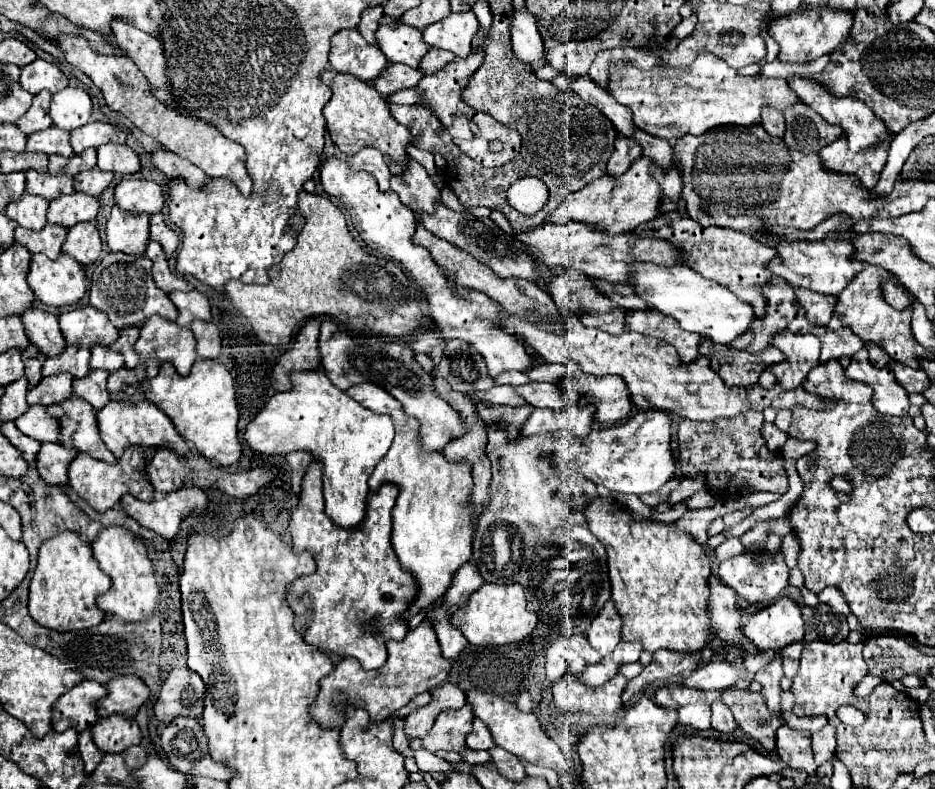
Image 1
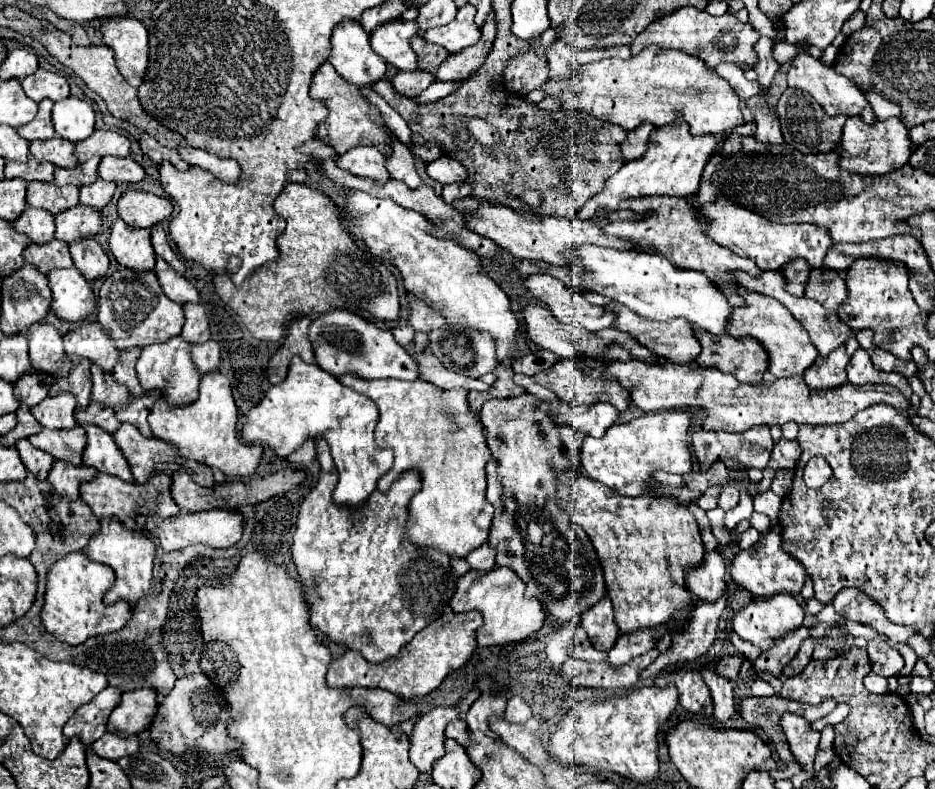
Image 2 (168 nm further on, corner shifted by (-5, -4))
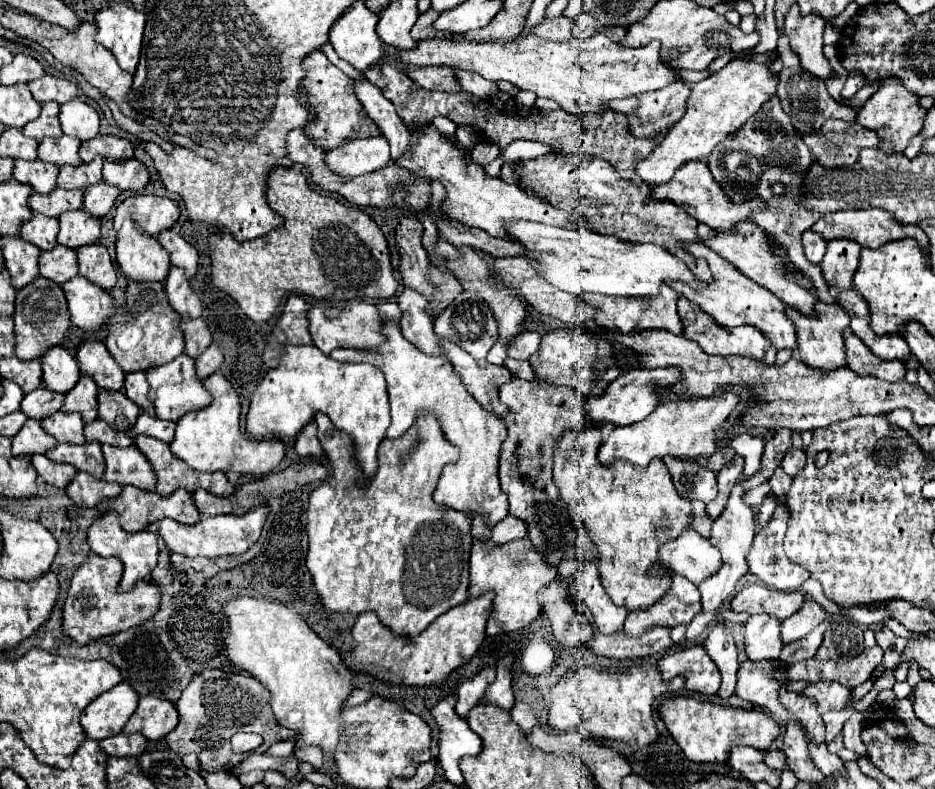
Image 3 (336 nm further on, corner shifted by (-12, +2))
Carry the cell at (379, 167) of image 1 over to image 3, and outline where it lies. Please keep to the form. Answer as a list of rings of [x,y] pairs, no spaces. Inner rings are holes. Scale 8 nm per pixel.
[[[385,137],[353,139],[337,149],[327,151],[327,163],[339,175],[365,175],[389,163],[389,143]]]

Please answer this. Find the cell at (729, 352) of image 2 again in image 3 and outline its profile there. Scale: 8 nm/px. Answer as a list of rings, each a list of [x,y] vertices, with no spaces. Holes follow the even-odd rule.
[[[685,297],[679,299],[679,315],[681,315],[683,327],[685,327],[685,337],[691,339],[691,341],[697,341],[707,355],[719,355],[719,357],[739,355],[739,357],[751,357],[751,359],[761,361],[765,365],[775,363],[775,353],[777,351],[773,351],[773,345],[755,327],[739,327],[739,329],[719,327],[719,323],[713,323],[713,319],[705,311],[701,311],[699,305],[691,303]]]

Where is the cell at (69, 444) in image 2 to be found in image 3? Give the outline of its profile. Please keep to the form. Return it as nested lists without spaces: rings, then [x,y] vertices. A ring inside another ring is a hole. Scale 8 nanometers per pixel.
[[[87,441],[83,445],[73,445],[73,443],[57,443],[53,449],[47,451],[47,457],[53,461],[63,461],[71,463],[73,467],[87,471],[89,475],[101,479],[105,471],[105,461],[101,453],[101,445],[97,441]]]

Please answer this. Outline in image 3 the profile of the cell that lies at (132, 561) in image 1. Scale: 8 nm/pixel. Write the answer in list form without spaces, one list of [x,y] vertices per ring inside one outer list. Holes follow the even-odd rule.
[[[107,511],[105,515],[101,515],[99,521],[95,521],[89,527],[87,533],[87,543],[91,547],[91,551],[95,551],[101,557],[117,557],[123,561],[125,565],[125,573],[123,579],[117,587],[117,591],[127,591],[131,589],[137,581],[145,581],[149,579],[151,571],[157,567],[157,535],[151,531],[135,531],[135,533],[127,533],[121,525],[119,525],[119,513],[117,511]]]

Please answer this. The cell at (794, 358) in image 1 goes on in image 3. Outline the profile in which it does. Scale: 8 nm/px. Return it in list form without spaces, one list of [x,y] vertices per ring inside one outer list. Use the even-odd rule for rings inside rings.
[[[693,243],[689,245],[687,251],[695,257],[707,259],[715,279],[713,283],[705,287],[705,291],[701,291],[701,295],[689,295],[693,303],[697,303],[707,315],[711,315],[723,327],[739,327],[739,325],[757,327],[773,343],[777,351],[797,349],[797,329],[795,329],[795,323],[785,315],[785,303],[781,303],[781,299],[777,299],[771,291],[765,291],[765,287],[753,283],[751,279],[745,279],[745,275],[741,275],[735,267],[729,267],[725,259],[721,259],[719,255],[713,255],[713,251],[707,245]]]

